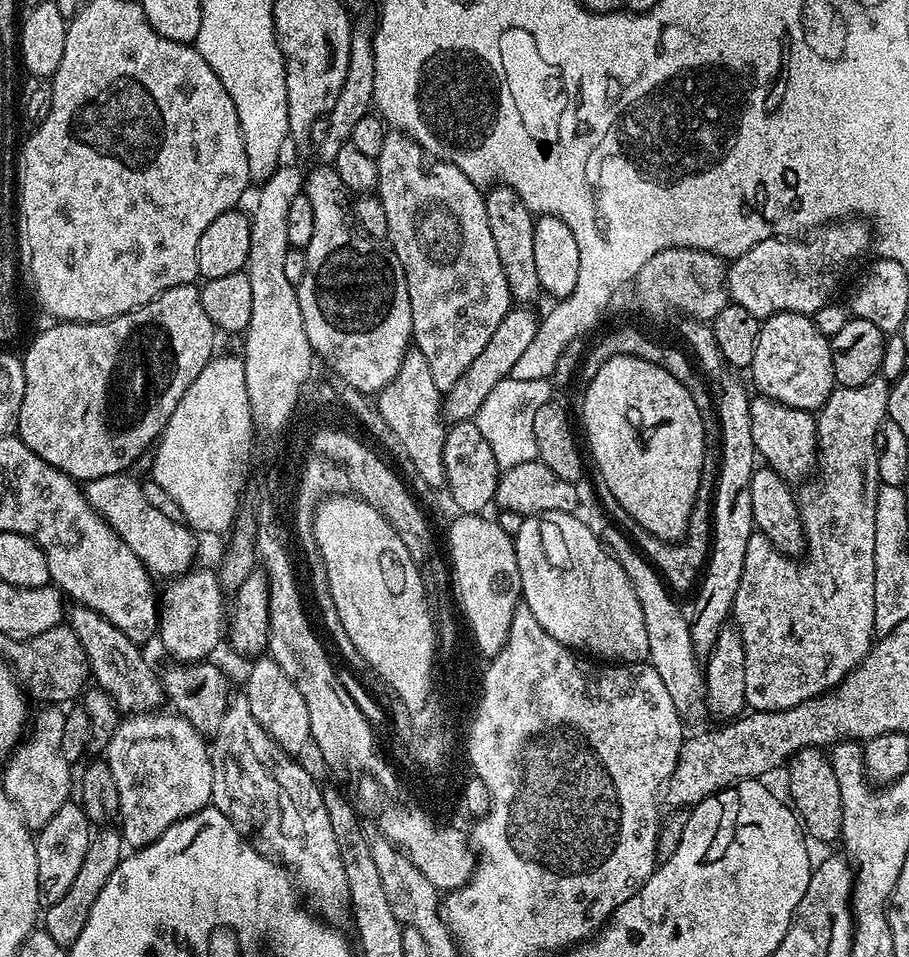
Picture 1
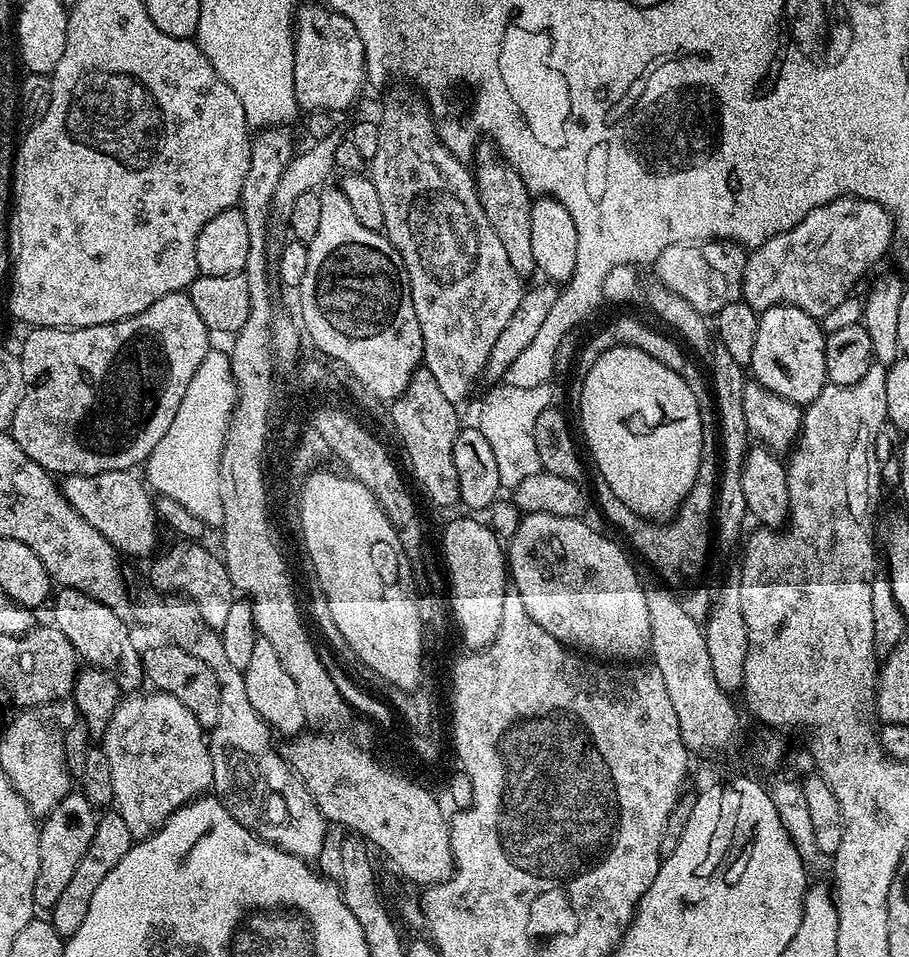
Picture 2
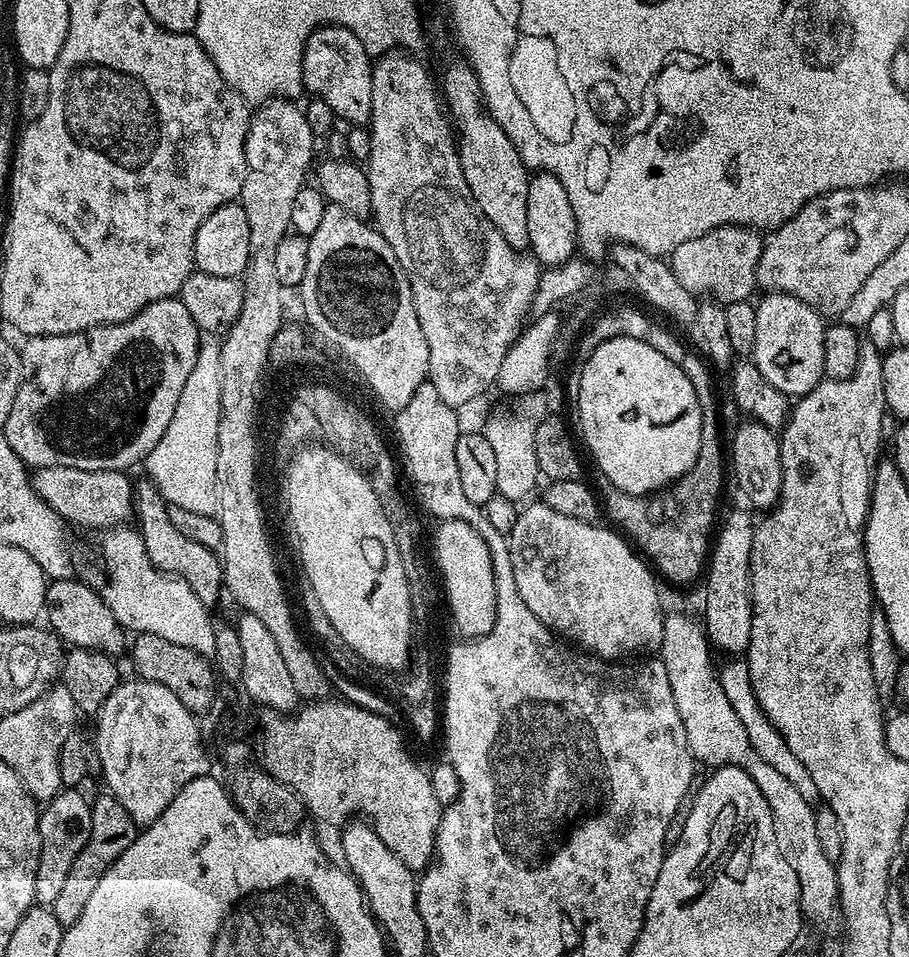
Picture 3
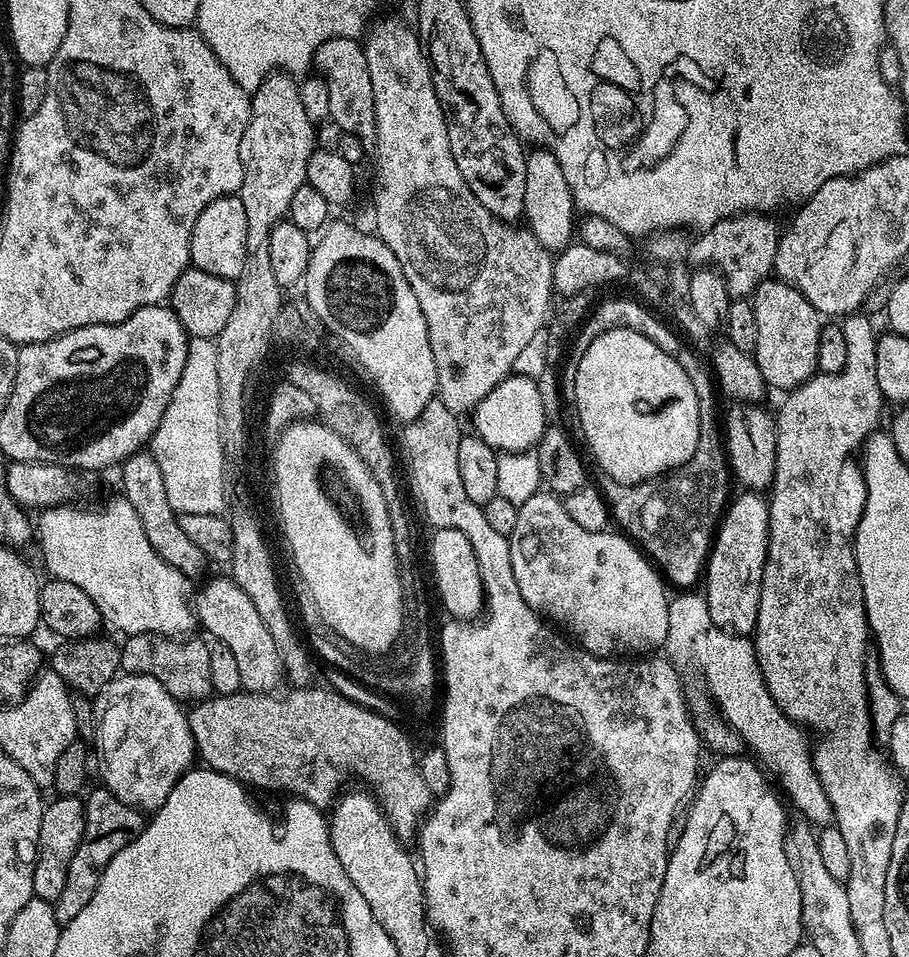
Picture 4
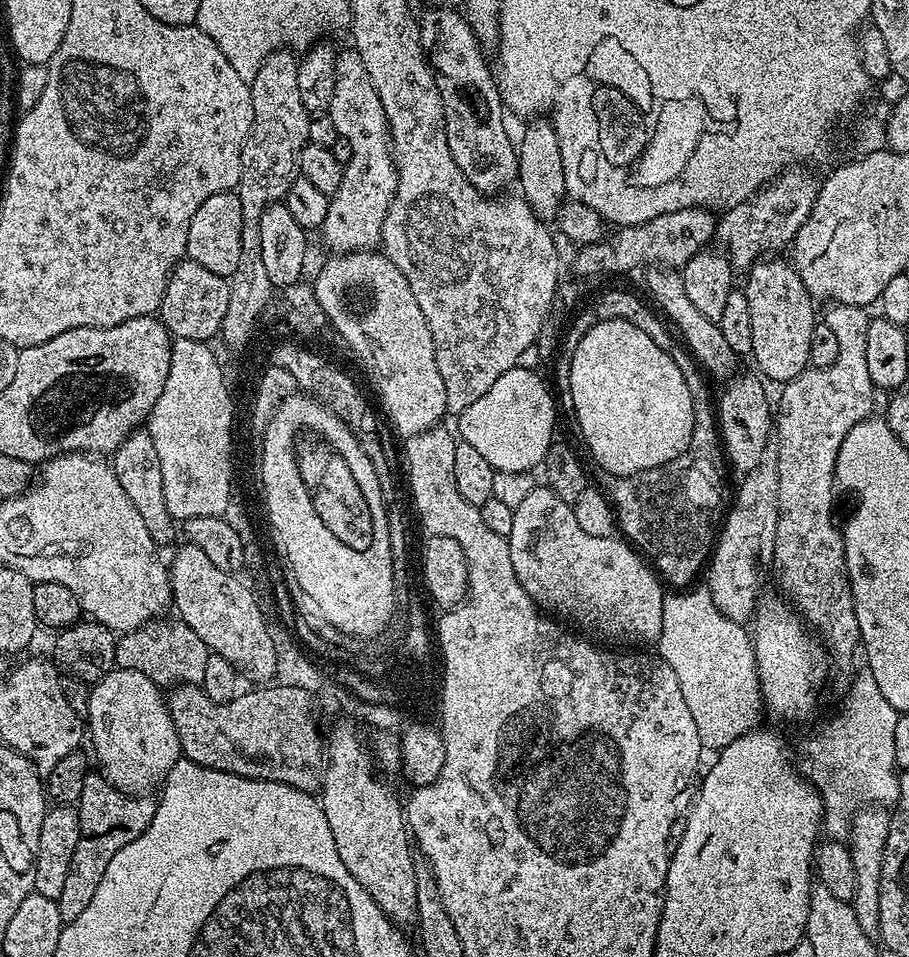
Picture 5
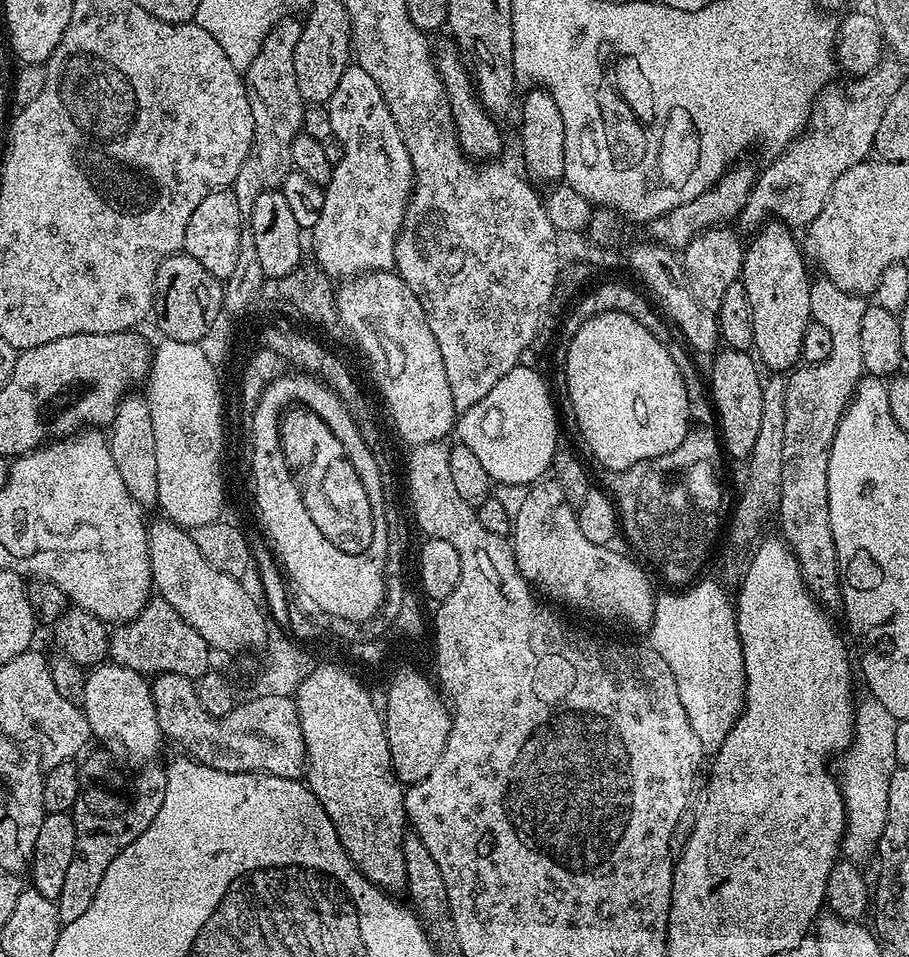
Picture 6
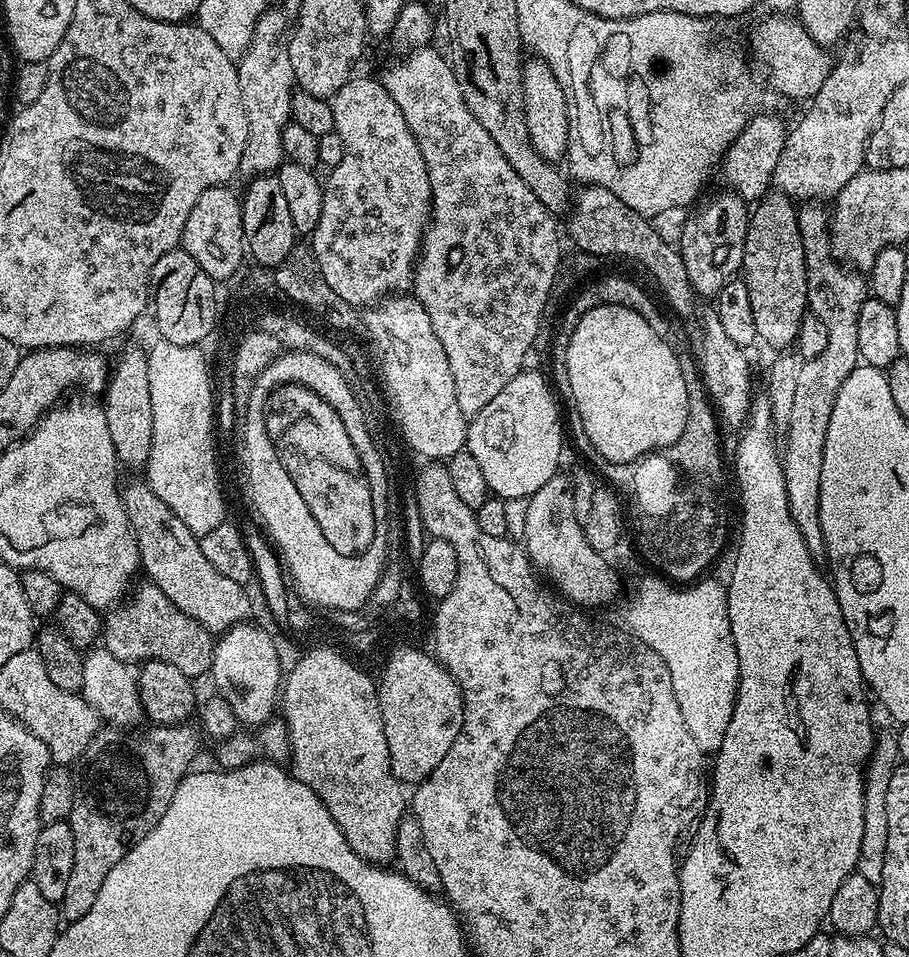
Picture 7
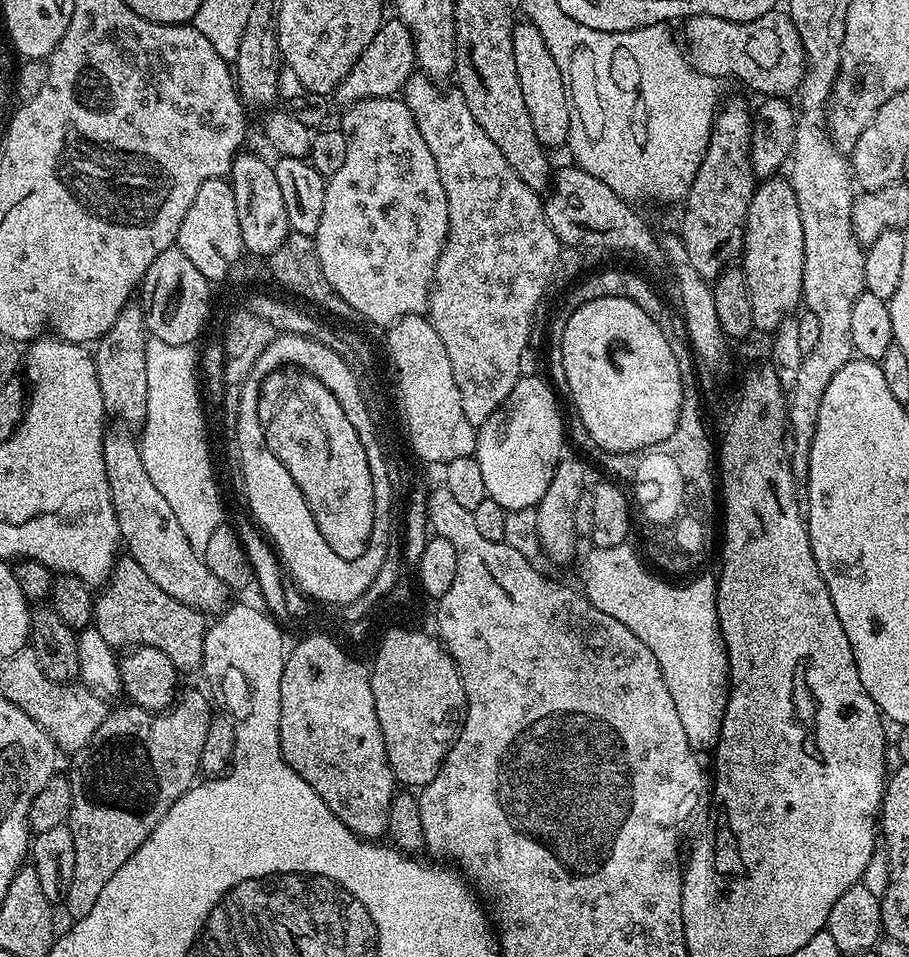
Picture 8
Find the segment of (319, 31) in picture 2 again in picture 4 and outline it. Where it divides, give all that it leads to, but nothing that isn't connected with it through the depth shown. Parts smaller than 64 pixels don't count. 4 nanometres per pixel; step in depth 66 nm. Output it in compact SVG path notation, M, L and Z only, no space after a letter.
M330 38L316 47L314 68L328 81L330 86L330 118L345 133L352 133L360 140L372 142L376 139L376 119L374 118L374 86L370 86L370 70L366 66L366 54L361 41L356 38Z

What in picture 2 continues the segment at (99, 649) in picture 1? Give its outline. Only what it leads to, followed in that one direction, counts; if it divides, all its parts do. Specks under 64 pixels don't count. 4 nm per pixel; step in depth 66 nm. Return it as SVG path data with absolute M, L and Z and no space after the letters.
M60 588L51 597L51 604L51 623L58 630L62 630L66 638L70 638L70 646L76 648L77 657L85 665L105 668L114 678L114 682L118 682L120 691L124 694L135 693L141 687L139 684L145 683L141 649L136 649L136 644L132 641L132 632L121 613L110 610L110 606L90 598L90 594L82 594L73 588Z

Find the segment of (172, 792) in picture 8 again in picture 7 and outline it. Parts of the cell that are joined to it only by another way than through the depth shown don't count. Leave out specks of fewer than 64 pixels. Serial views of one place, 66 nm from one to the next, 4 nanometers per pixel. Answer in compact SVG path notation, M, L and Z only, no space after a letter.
M158 724L139 730L108 726L97 732L90 746L86 746L74 768L76 797L74 810L70 810L67 818L70 830L74 830L74 867L66 894L62 894L58 905L65 921L87 914L98 899L106 874L122 862L128 849L162 822L174 790L178 790L182 778L193 767L197 729L190 725Z

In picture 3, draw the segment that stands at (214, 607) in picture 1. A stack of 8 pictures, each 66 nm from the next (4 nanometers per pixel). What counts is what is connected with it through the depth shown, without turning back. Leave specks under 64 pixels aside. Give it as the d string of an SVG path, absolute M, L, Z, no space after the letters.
M147 478L137 479L134 484L134 520L138 525L138 531L144 545L146 554L150 562L163 572L170 572L172 575L182 578L194 594L206 605L215 605L220 592L225 591L224 586L224 566L221 557L217 553L206 550L206 546L201 546L199 542L194 542L191 538L185 538L180 531L170 522L168 505L160 496L155 484Z

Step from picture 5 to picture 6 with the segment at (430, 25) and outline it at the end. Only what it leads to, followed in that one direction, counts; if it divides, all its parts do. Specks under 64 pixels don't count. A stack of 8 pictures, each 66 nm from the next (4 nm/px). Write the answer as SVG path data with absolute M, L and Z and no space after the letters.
M447 42L441 48L437 47L434 52L434 59L436 62L436 69L444 83L444 89L448 94L448 101L450 102L450 112L456 123L456 137L460 143L460 149L464 151L465 156L473 162L492 162L497 159L496 156L504 148L504 140L500 137L500 128L497 121L486 111L482 106L480 97L476 95L476 86L472 79L472 73L465 61L462 59L462 53L455 43Z

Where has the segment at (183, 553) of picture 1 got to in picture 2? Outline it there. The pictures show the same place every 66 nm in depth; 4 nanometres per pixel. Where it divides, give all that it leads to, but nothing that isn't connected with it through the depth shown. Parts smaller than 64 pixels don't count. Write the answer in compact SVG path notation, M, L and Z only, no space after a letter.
M106 470L106 474L65 476L62 491L66 502L74 506L74 510L78 510L98 534L105 536L117 552L125 557L151 557L157 551L156 539L162 533L162 524L156 515L153 493L136 474L132 470Z

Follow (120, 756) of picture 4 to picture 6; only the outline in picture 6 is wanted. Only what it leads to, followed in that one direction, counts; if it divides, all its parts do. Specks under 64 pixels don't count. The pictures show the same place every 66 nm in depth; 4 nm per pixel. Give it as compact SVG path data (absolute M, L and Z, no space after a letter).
M111 662L97 664L88 672L82 707L95 739L120 748L121 754L128 756L129 762L135 766L155 761L152 759L159 754L160 743L165 743L166 737L158 726L158 714L154 714L152 686L145 673Z

